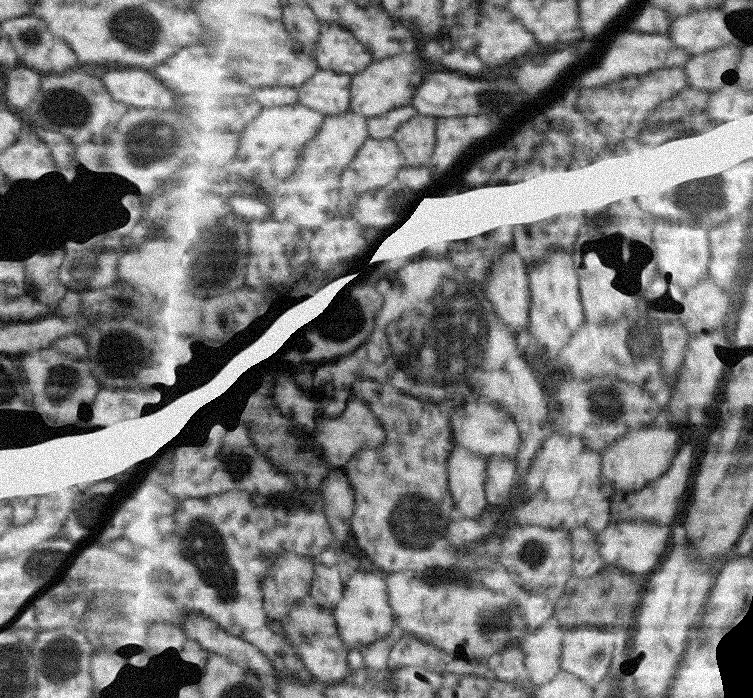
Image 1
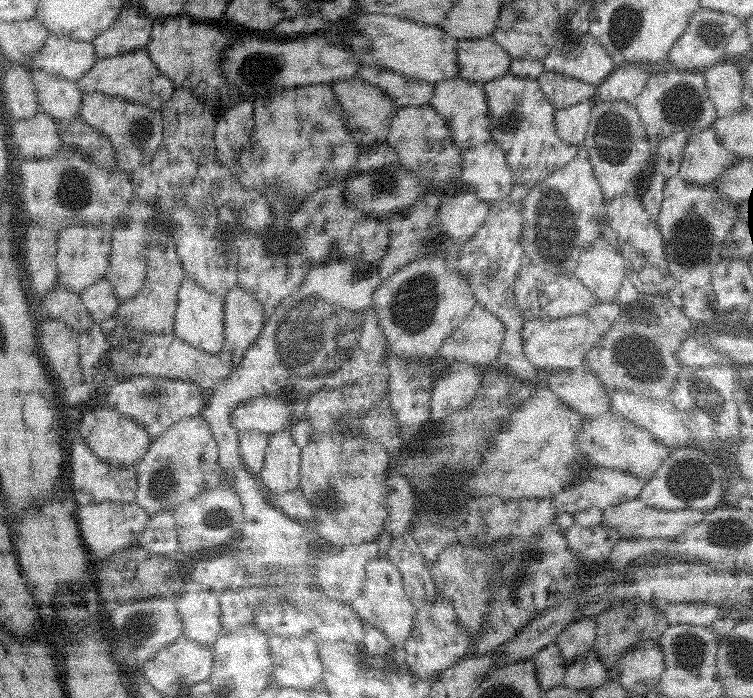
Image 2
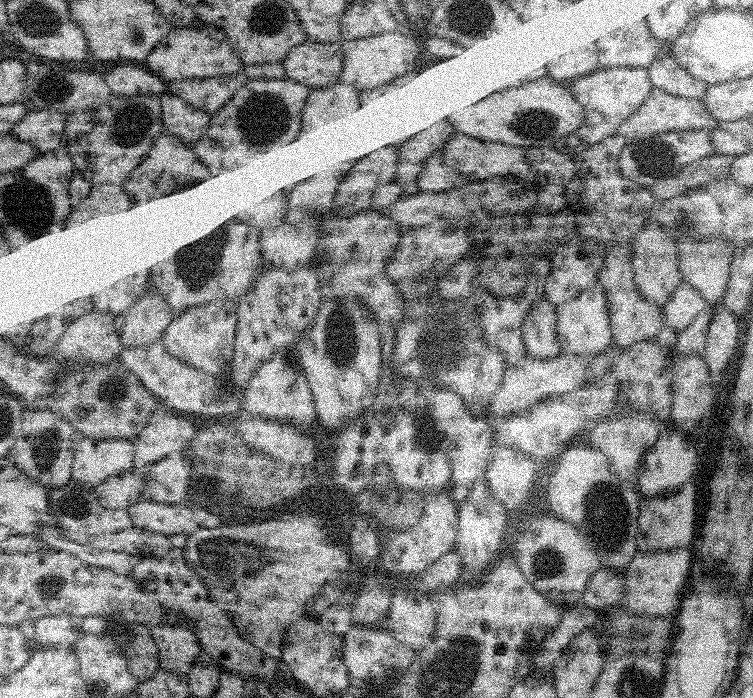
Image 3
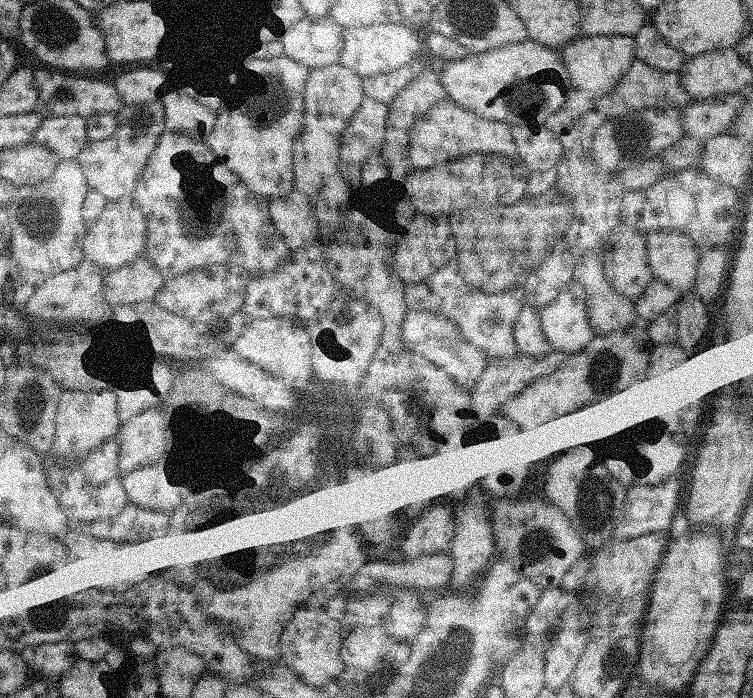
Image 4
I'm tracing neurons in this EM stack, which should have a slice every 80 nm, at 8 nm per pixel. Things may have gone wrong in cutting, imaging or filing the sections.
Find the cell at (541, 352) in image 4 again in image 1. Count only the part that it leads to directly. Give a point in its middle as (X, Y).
(508, 287)

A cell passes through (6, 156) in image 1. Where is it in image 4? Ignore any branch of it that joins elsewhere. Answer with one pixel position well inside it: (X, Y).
(65, 137)

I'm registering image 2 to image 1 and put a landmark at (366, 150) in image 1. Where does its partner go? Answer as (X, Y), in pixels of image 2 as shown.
(438, 117)

